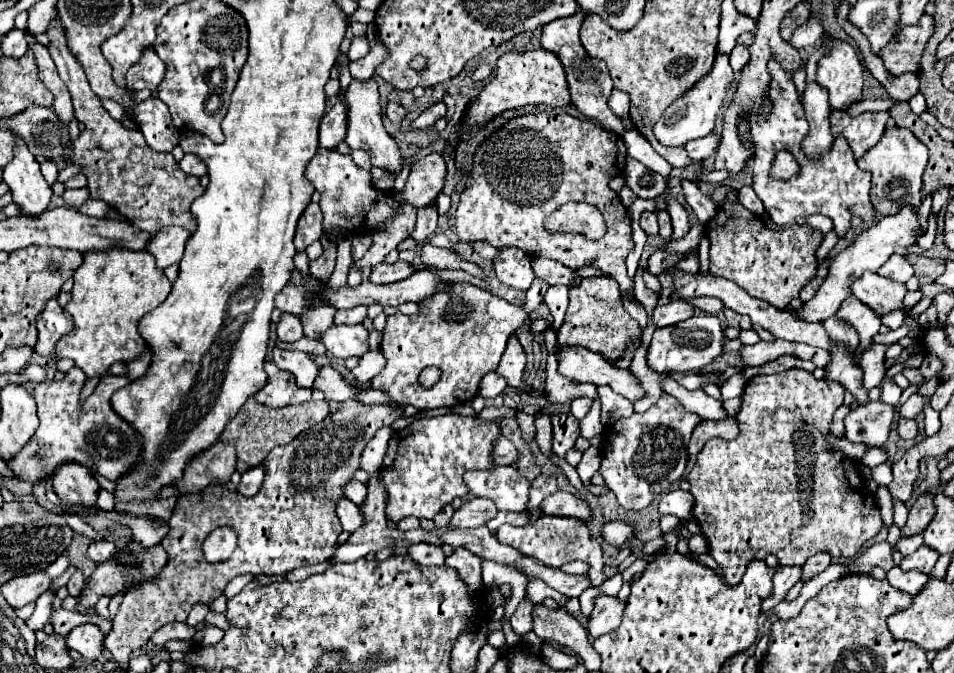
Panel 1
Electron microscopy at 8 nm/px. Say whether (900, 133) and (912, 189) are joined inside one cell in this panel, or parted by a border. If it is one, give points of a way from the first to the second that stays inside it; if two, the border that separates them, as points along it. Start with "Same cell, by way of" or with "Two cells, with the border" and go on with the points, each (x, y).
Same cell, by way of (912, 149)

